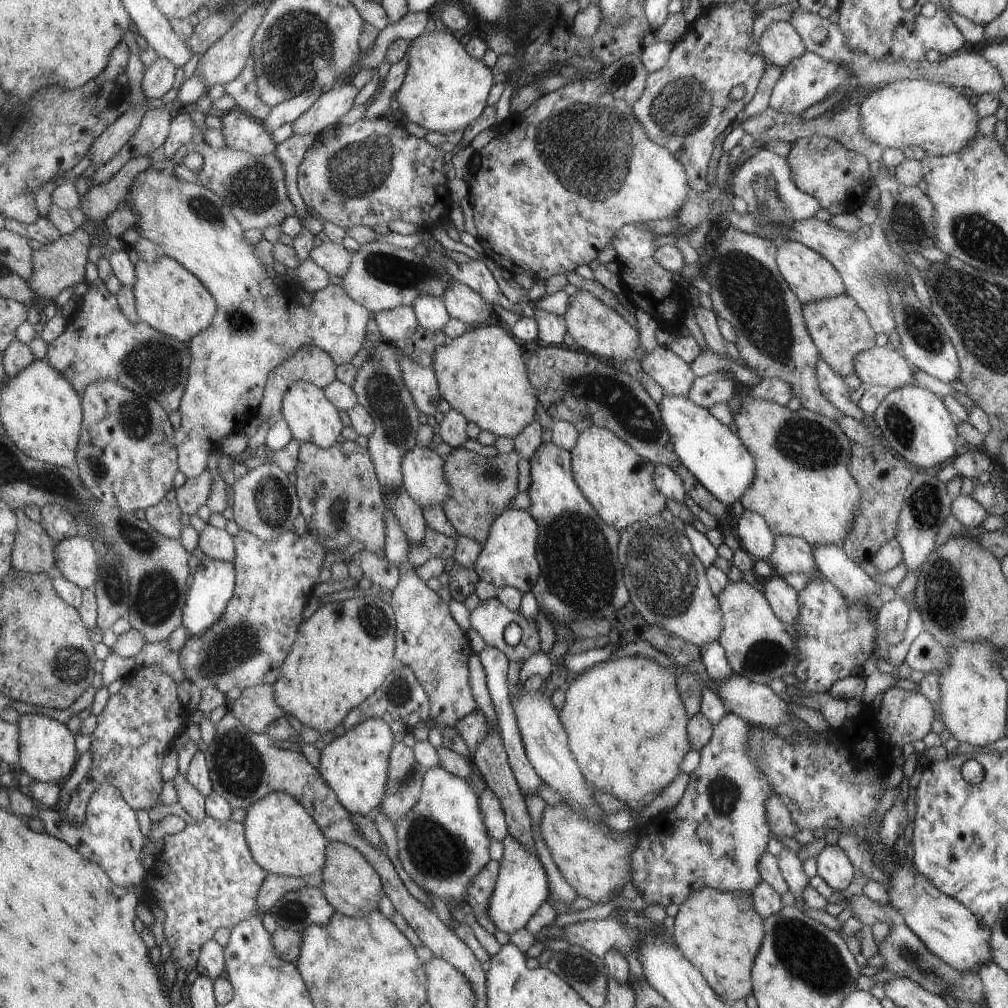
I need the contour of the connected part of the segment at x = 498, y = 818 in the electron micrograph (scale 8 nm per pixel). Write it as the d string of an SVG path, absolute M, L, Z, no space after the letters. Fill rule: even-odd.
M486 787L481 794L481 811L482 818L486 825L486 832L490 838L503 842L508 836L509 825L506 822L505 809L502 806L501 799L494 794L490 787Z

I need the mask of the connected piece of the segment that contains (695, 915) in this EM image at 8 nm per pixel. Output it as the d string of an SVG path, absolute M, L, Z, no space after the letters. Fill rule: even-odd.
M706 887L690 894L675 915L674 934L676 945L683 954L705 975L713 987L726 1002L732 1003L753 994L752 970L757 954L765 938L765 921L756 909L753 895L748 892L724 892Z

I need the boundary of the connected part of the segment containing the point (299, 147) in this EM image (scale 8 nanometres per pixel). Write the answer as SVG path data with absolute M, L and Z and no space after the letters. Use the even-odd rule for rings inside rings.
M292 134L288 139L278 143L275 150L276 156L282 160L282 166L286 168L286 186L294 206L298 206L298 212L295 215L296 218L300 218L300 221L306 214L307 206L300 195L297 183L298 166L316 137L316 134Z

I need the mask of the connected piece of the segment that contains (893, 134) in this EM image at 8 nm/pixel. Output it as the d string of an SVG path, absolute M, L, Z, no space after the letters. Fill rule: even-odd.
M904 79L872 89L859 108L862 132L884 148L920 146L934 157L960 152L978 131L978 113L960 90L942 82Z

